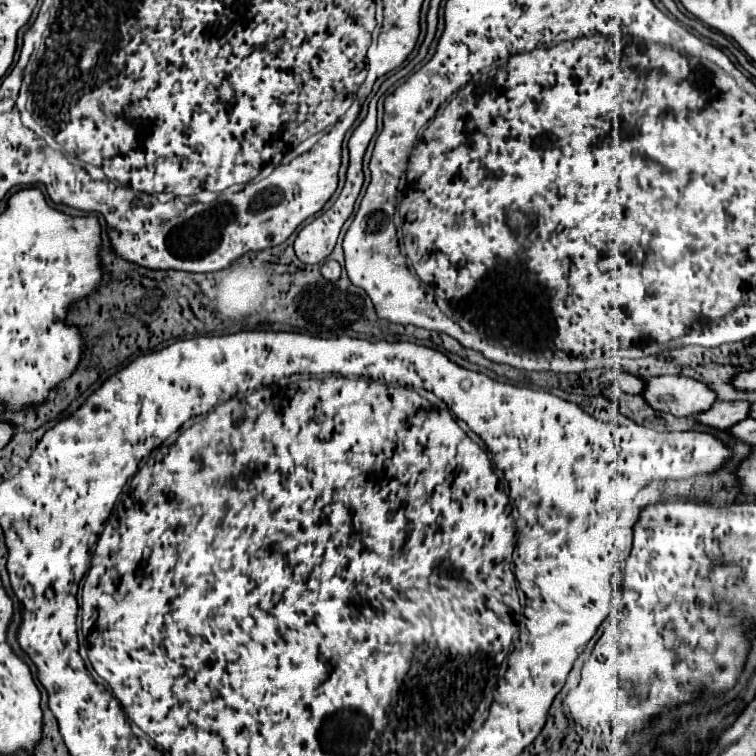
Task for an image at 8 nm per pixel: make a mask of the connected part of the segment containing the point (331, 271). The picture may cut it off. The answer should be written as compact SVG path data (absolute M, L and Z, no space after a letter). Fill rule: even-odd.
M328 258L328 260L322 264L322 276L328 278L328 280L340 278L340 264L338 264L336 260L330 260L330 258Z

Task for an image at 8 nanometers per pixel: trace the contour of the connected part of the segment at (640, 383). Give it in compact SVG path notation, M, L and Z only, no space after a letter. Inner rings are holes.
M626 372L620 374L618 384L620 384L622 392L626 392L626 394L640 394L644 390L644 380L640 380L640 378L632 376L632 374L626 374Z

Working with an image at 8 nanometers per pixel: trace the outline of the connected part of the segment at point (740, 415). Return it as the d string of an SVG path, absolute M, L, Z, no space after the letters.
M716 400L716 404L712 404L712 408L708 408L708 412L698 412L694 416L694 420L708 428L726 430L726 428L734 426L736 422L748 418L748 410L750 410L750 402L744 402L744 400L742 402Z

